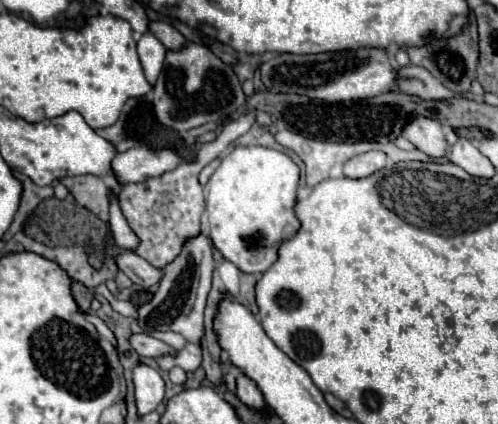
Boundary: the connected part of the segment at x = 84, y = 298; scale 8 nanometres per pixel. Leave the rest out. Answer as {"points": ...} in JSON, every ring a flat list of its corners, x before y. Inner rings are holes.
{"points":[[74,283,74,285,72,285,72,295,74,295,74,299,76,299,76,303,78,303,78,307,80,307,82,311,88,311,88,309,90,309,90,301,94,299,94,293,92,293,86,285]]}

